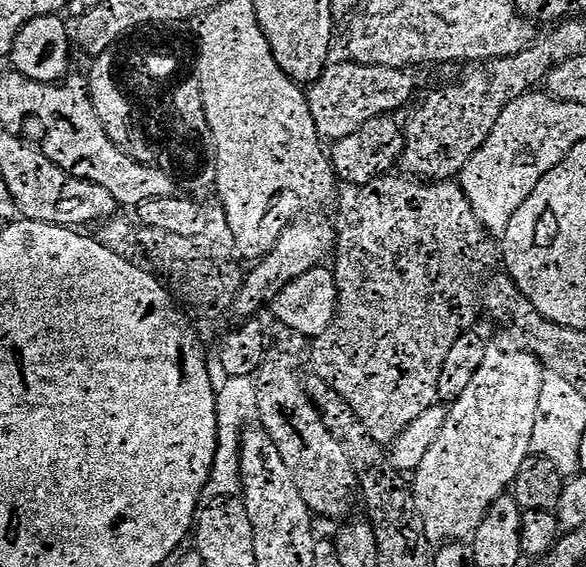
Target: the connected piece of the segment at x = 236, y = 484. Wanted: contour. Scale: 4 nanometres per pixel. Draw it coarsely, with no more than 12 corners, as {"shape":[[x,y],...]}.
{"shape":[[252,377],[218,387],[217,450],[200,503],[243,491],[245,424],[258,413]]}

